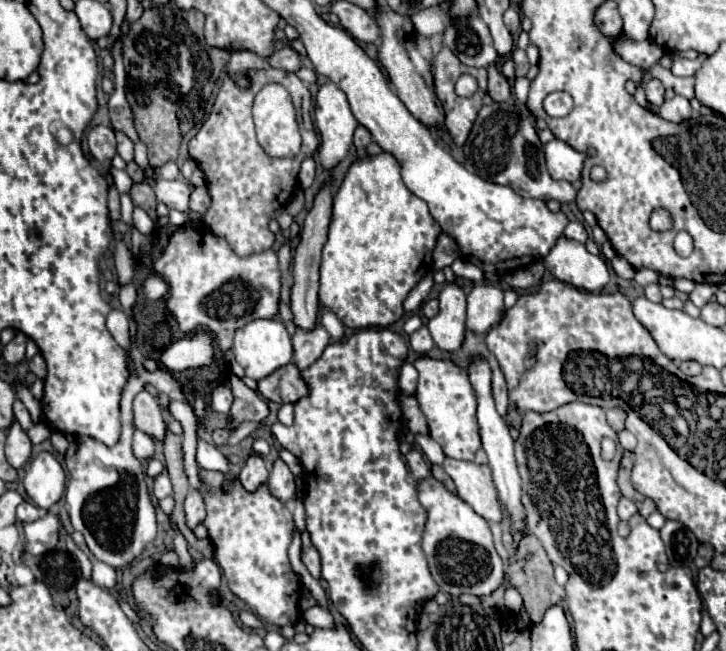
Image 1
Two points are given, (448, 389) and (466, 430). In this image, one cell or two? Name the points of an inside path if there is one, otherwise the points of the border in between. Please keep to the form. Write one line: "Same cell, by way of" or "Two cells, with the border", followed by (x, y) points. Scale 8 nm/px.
Same cell, by way of (443, 411)

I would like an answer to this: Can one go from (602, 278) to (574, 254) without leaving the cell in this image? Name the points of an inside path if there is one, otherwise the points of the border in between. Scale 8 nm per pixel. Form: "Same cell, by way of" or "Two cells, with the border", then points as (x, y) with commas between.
Same cell, by way of (583, 273)

